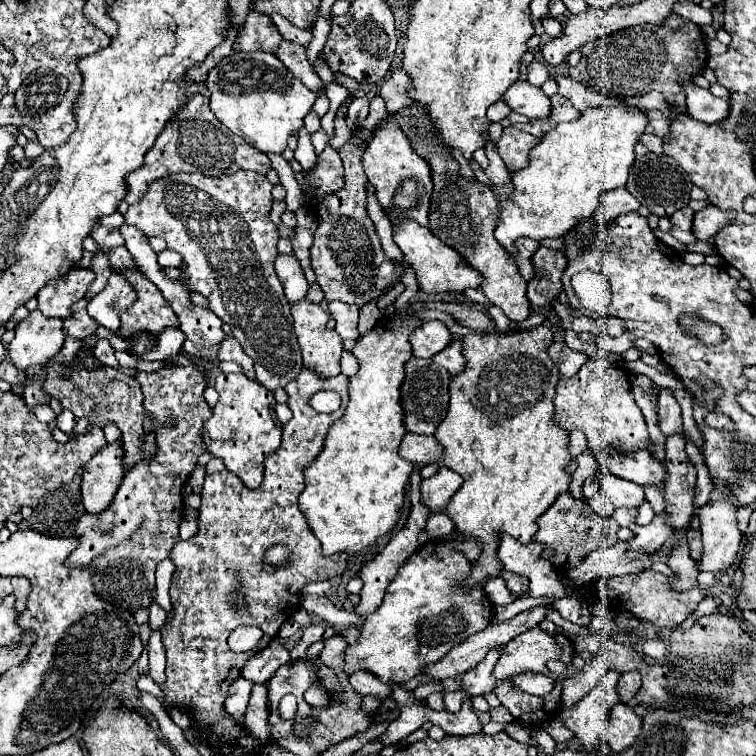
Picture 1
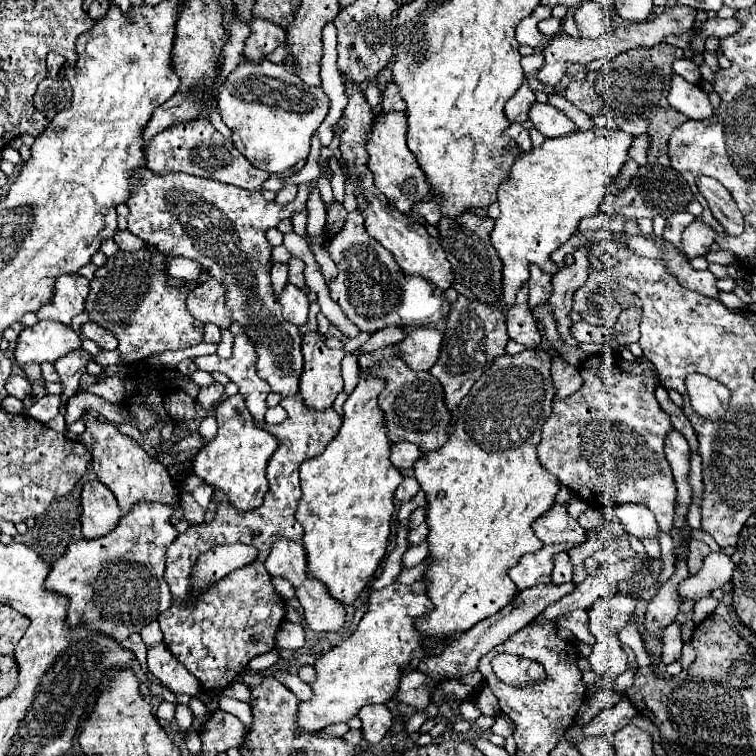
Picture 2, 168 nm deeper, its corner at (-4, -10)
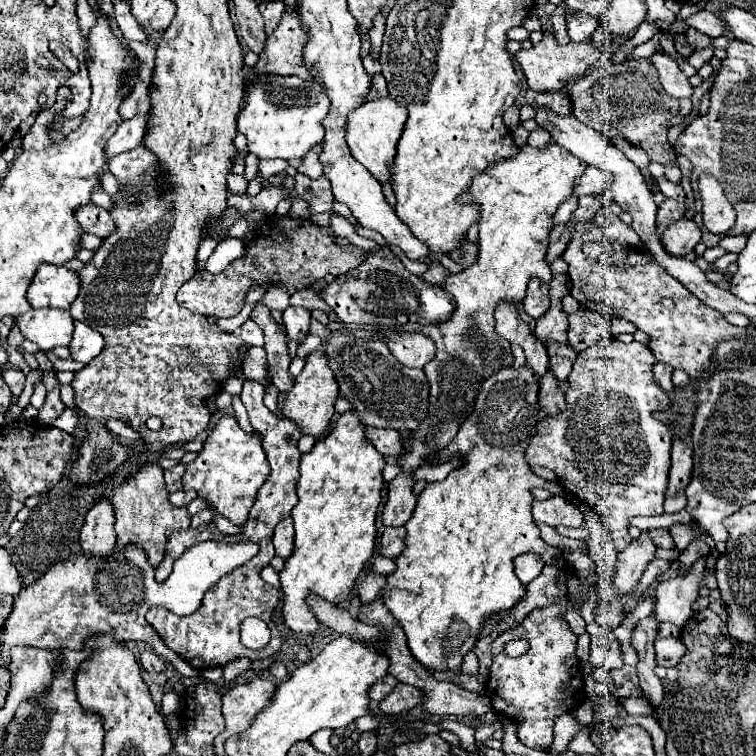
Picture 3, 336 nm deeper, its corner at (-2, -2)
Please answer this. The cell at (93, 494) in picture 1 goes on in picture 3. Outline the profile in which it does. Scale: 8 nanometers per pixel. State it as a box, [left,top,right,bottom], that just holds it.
[81,499,115,559]

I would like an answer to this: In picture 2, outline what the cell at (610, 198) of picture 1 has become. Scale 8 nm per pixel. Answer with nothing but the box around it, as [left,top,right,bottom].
[549,243,593,345]

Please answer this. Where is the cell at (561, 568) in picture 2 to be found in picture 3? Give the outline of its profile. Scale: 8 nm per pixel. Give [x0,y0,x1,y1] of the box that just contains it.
[381,367,565,693]

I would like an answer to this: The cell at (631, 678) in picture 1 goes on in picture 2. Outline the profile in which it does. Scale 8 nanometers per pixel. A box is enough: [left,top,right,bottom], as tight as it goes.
[571,695,637,735]

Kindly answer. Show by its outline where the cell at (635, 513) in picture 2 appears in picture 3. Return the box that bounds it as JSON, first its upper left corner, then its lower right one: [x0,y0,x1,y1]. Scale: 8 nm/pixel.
[649,529,675,549]

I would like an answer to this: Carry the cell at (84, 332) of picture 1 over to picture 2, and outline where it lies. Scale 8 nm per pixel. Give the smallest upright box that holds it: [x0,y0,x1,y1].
[55,349,91,405]

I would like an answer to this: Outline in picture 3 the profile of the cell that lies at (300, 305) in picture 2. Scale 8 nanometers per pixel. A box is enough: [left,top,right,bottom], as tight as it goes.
[283,307,309,343]

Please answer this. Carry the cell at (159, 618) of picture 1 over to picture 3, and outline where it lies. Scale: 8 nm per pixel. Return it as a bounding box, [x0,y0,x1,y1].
[139,649,165,673]

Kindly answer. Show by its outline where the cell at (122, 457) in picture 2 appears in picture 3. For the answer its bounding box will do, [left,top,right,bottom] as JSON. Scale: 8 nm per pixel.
[111,463,191,569]

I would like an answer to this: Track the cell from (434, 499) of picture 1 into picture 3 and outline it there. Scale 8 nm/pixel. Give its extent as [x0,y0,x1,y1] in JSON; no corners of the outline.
[379,527,405,559]

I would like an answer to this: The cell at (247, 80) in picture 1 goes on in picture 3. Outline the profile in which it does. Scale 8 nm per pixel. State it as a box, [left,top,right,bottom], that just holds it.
[237,77,329,159]

